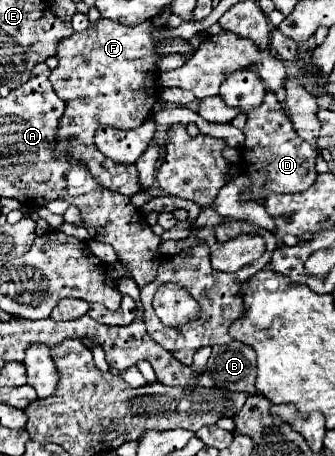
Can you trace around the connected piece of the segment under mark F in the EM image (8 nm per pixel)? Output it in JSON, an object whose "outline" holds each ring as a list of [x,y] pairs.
{"outline":[[[99,19],[95,27],[81,33],[73,33],[63,39],[57,51],[57,69],[51,71],[53,91],[65,101],[65,115],[59,121],[57,143],[53,153],[71,155],[71,159],[89,165],[91,175],[107,189],[133,197],[147,191],[137,177],[135,165],[117,165],[97,151],[93,141],[99,125],[111,125],[121,130],[135,129],[151,113],[153,103],[159,99],[153,81],[159,75],[161,57],[155,55],[159,41],[151,37],[153,23],[145,21],[135,27],[127,27],[109,19]]]}

